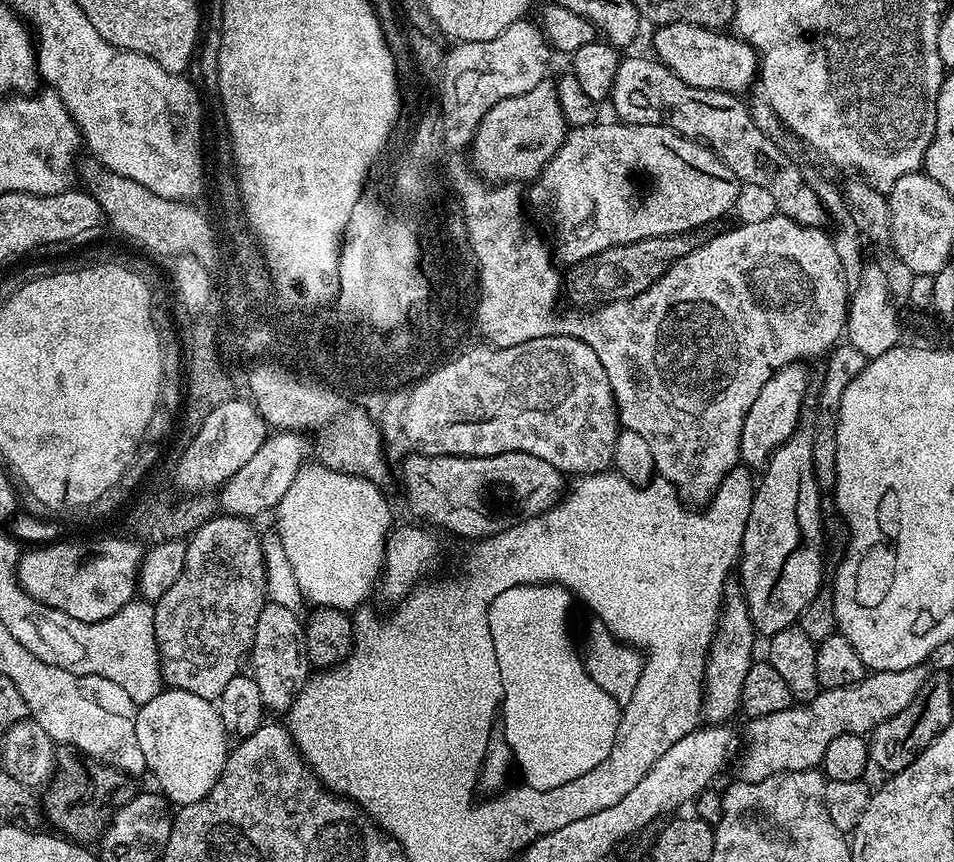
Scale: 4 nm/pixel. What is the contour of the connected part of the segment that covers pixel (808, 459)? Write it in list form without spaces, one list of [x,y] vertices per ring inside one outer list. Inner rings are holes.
[[[801,422],[796,431],[768,459],[758,483],[752,493],[750,518],[742,534],[742,546],[738,561],[738,576],[744,587],[742,597],[749,610],[749,618],[755,631],[767,638],[778,634],[778,630],[793,627],[800,615],[814,602],[814,598],[825,587],[824,584],[824,512],[820,509],[821,481],[816,479],[812,463],[814,462],[814,438],[816,425],[812,422]]]

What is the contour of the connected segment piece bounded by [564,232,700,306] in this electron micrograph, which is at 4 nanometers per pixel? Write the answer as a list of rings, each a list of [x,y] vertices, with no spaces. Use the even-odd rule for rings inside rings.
[[[676,233],[672,236],[655,236],[622,246],[608,247],[598,255],[571,265],[564,276],[565,297],[574,306],[592,306],[597,303],[596,294],[605,303],[629,300],[644,293],[670,265],[681,260],[699,245],[695,233]],[[596,300],[596,301],[595,301]],[[584,303],[584,304],[582,304]]]

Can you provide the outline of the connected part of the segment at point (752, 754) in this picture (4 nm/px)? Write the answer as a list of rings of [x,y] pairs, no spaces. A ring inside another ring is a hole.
[[[924,664],[909,665],[906,670],[872,672],[857,684],[821,689],[810,704],[793,706],[767,717],[753,717],[748,722],[748,753],[739,753],[732,764],[735,779],[762,782],[776,773],[817,769],[831,739],[842,733],[869,735],[876,726],[901,713],[928,680],[927,668]]]

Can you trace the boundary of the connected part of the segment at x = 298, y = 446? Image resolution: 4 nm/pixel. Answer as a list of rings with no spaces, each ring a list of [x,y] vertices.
[[[273,431],[262,446],[258,446],[254,458],[250,458],[250,462],[246,462],[246,466],[242,466],[242,470],[238,470],[238,474],[231,476],[219,489],[219,507],[227,515],[245,518],[256,518],[259,512],[271,513],[309,459],[308,444],[304,439],[298,432]]]

